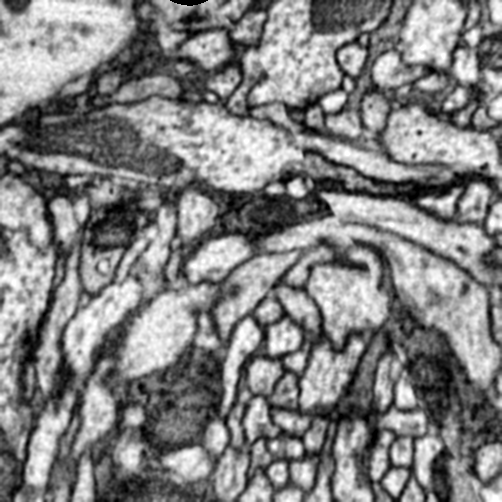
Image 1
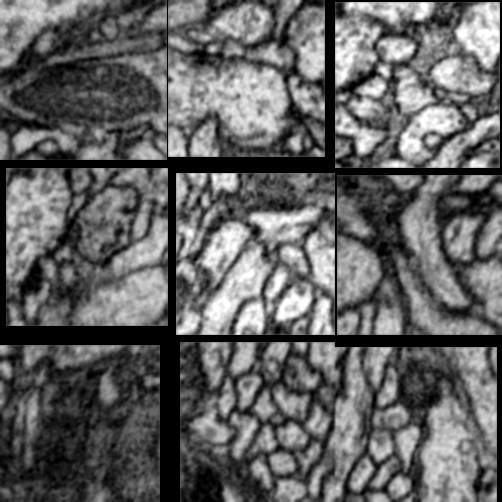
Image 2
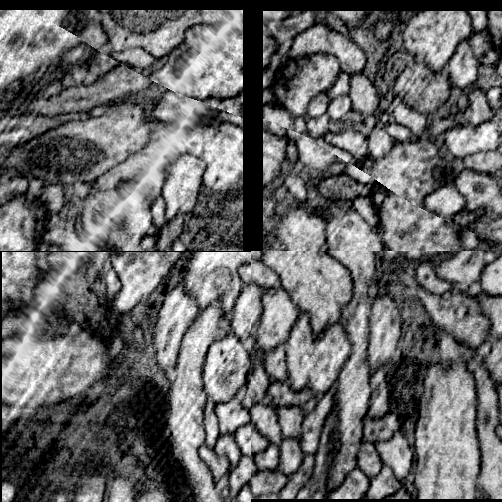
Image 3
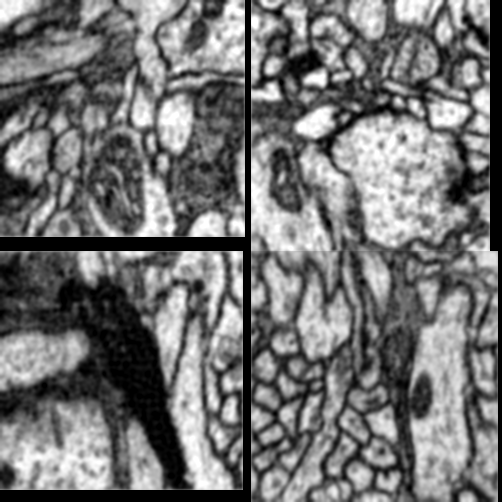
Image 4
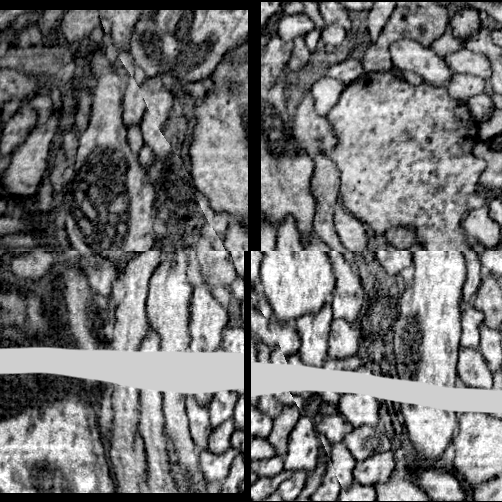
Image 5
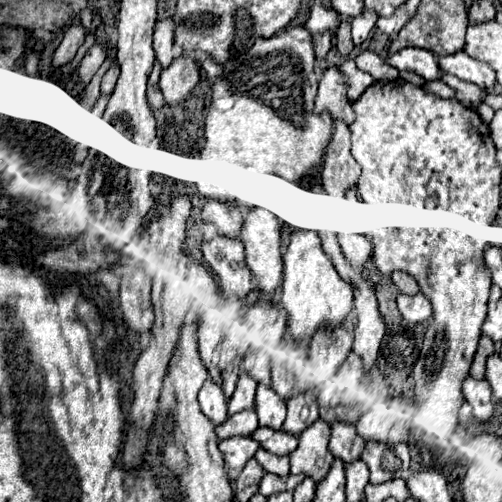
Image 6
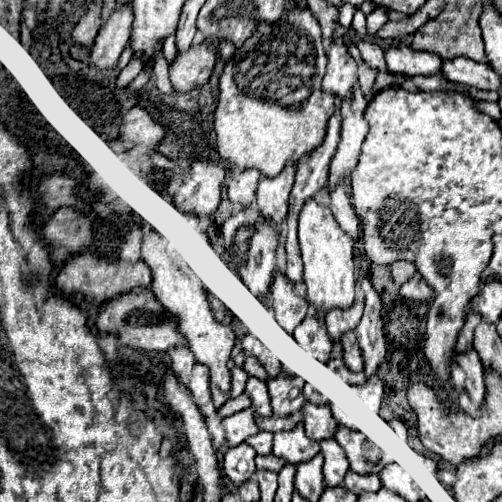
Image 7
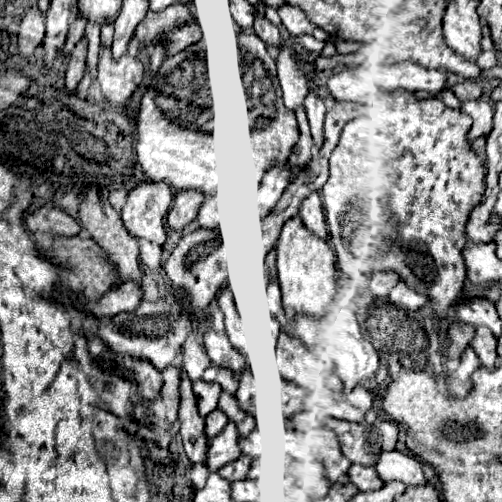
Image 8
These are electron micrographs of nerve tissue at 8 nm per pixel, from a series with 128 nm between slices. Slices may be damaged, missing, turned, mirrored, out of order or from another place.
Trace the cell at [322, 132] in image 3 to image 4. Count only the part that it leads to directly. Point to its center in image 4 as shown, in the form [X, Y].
[308, 97]

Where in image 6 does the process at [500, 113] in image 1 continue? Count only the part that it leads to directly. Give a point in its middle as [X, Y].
[419, 61]

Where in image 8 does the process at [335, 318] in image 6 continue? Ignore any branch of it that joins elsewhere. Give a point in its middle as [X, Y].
[305, 266]

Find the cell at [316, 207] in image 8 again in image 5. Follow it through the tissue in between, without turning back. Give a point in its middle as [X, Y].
[351, 231]

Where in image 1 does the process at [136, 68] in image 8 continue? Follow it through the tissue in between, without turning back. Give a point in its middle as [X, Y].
[198, 213]

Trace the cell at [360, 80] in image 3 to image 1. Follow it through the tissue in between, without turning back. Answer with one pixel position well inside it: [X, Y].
[376, 110]

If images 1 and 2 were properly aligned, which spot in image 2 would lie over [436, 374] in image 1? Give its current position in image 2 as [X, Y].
[439, 398]

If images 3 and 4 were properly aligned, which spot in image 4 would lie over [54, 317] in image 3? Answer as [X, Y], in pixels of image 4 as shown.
[51, 294]

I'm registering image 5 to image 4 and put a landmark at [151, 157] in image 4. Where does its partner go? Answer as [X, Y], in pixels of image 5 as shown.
[139, 180]

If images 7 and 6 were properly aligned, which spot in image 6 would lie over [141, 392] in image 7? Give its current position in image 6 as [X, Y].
[152, 401]

